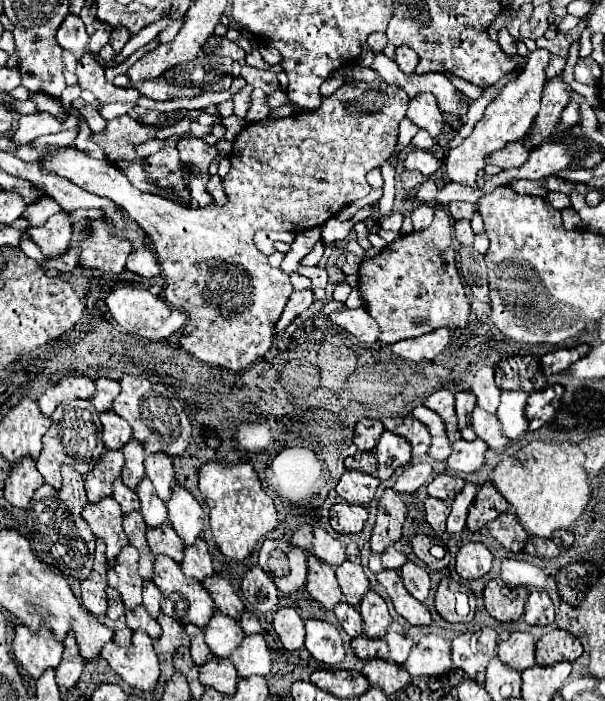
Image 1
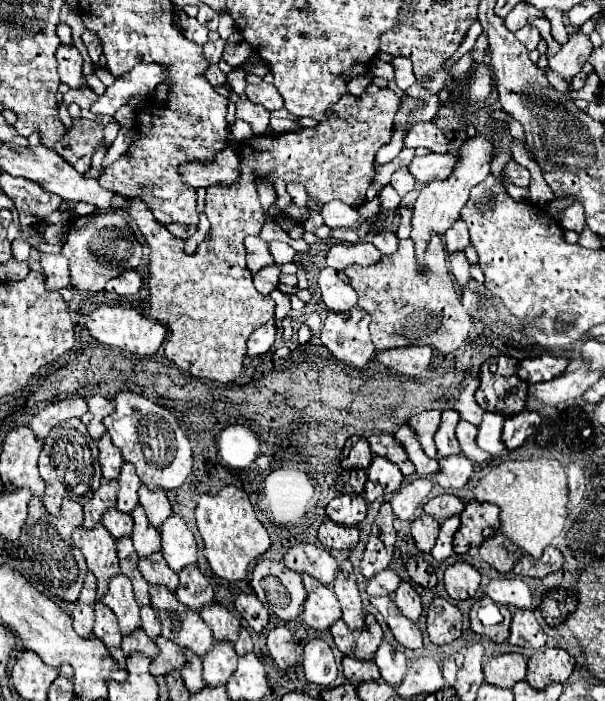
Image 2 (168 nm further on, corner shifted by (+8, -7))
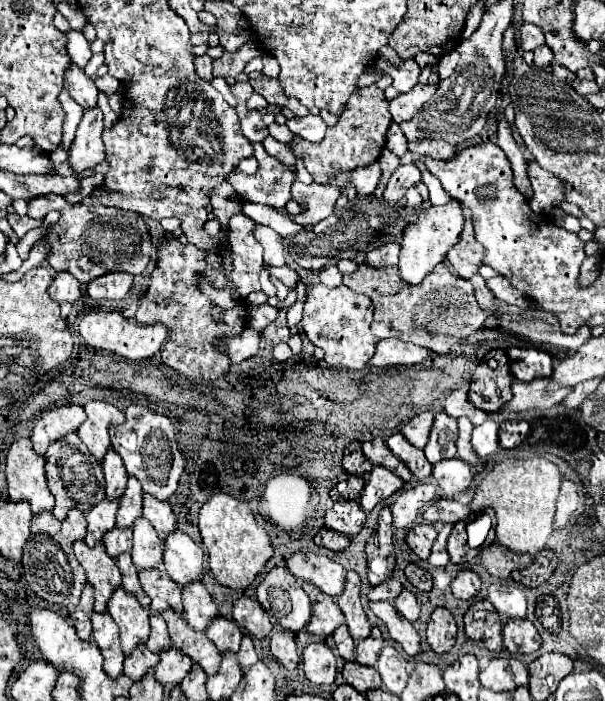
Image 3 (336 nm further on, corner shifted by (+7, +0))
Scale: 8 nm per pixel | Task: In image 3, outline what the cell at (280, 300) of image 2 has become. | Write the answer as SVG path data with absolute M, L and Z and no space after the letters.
M263 304L259 308L251 308L249 310L249 322L247 322L247 326L253 328L253 330L257 330L257 332L263 332L277 318L277 314L279 312L273 306L269 306L269 304Z

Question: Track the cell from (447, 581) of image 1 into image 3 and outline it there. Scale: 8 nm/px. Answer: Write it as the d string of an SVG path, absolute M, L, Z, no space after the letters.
M435 608L427 626L427 642L431 650L437 654L449 652L455 646L455 636L457 636L457 624L453 614L449 610Z

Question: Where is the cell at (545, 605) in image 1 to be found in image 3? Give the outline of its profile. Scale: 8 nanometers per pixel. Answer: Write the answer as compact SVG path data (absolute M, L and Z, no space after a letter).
M509 620L503 626L503 640L511 654L533 654L541 646L541 636L529 620Z

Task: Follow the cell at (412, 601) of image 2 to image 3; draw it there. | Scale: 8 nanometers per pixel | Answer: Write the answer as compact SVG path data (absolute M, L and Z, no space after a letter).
M403 590L403 592L397 596L395 608L397 608L397 612L399 612L403 618L407 618L409 622L415 622L415 620L419 618L419 604L417 604L415 596L413 596L409 590Z

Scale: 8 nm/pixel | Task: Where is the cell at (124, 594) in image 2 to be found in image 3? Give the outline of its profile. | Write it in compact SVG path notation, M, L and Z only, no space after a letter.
M123 588L115 590L109 600L107 612L117 622L121 630L121 648L129 656L131 650L145 644L149 638L149 610L141 608L139 602L127 594Z

